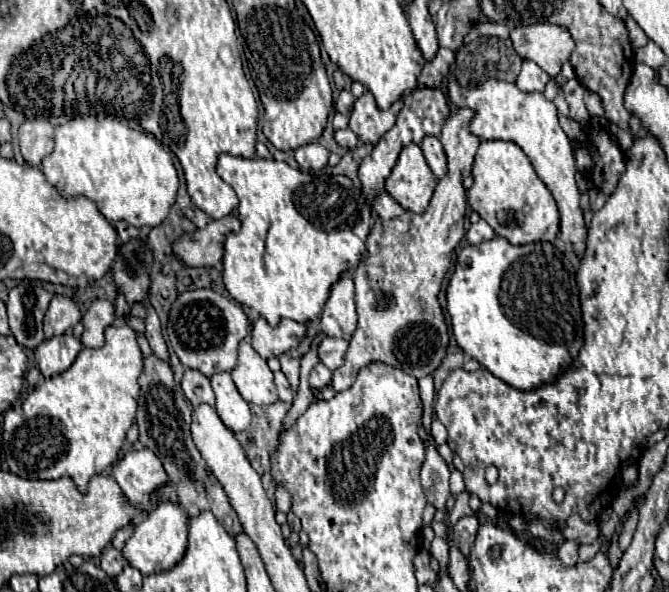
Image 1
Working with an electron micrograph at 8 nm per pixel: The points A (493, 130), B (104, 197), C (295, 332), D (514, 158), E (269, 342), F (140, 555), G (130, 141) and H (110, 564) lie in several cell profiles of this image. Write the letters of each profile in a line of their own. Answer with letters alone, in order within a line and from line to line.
A
B G
C E
D
F
H

